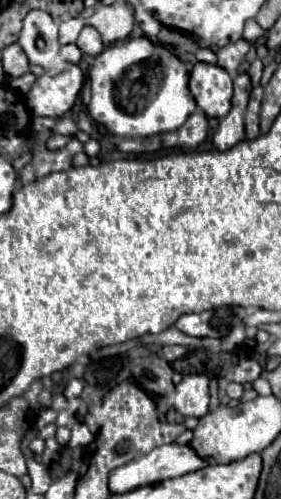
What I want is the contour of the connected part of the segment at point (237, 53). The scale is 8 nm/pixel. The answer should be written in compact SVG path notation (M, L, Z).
M237 41L237 43L229 43L225 47L219 49L217 57L219 57L219 63L223 69L227 69L231 75L235 75L239 71L239 65L245 61L245 55L249 51L249 45L247 41Z

